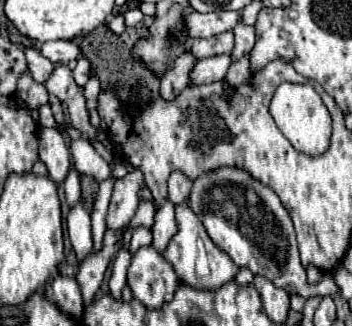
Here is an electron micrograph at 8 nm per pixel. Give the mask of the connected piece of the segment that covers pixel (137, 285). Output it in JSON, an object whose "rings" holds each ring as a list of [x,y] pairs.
{"rings":[[[141,247],[131,259],[131,265],[127,271],[127,285],[131,287],[135,299],[145,303],[145,307],[153,309],[153,307],[161,307],[161,303],[165,303],[173,297],[173,291],[179,287],[179,279],[175,275],[173,267],[163,259],[163,255],[157,249]]]}

